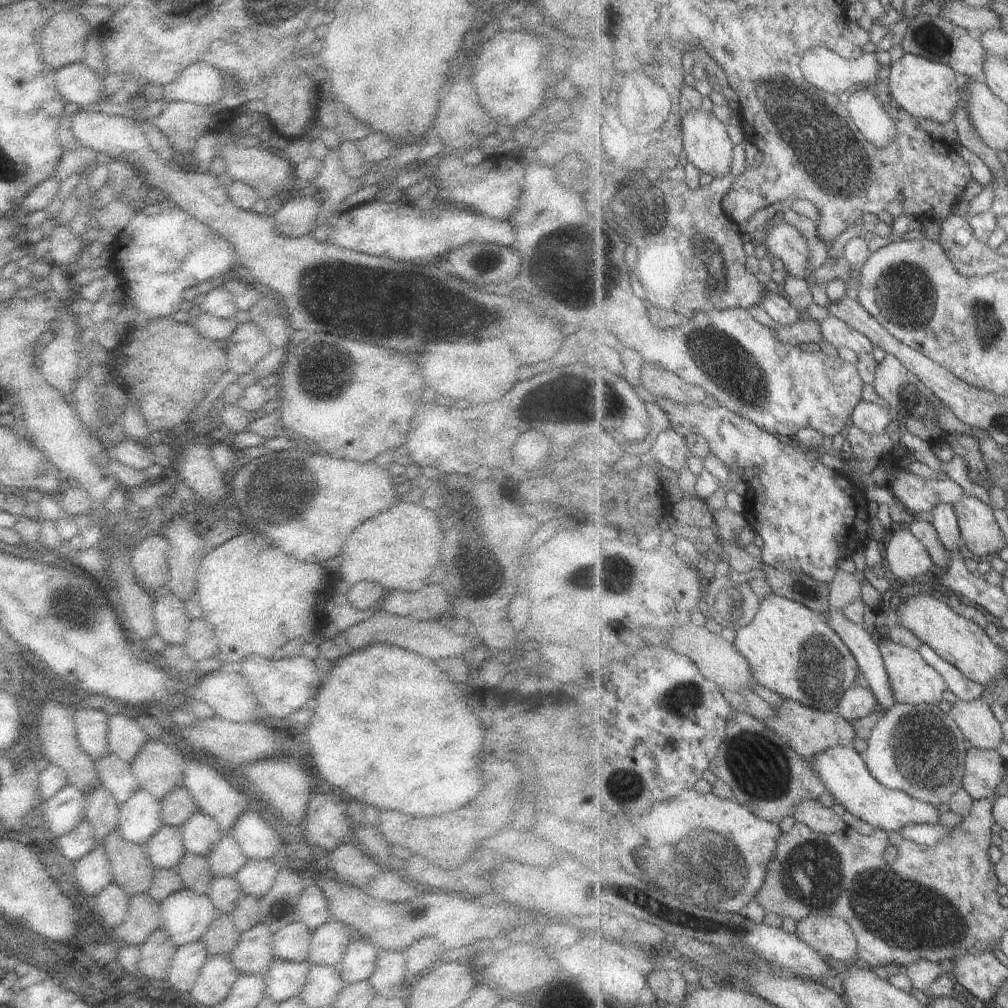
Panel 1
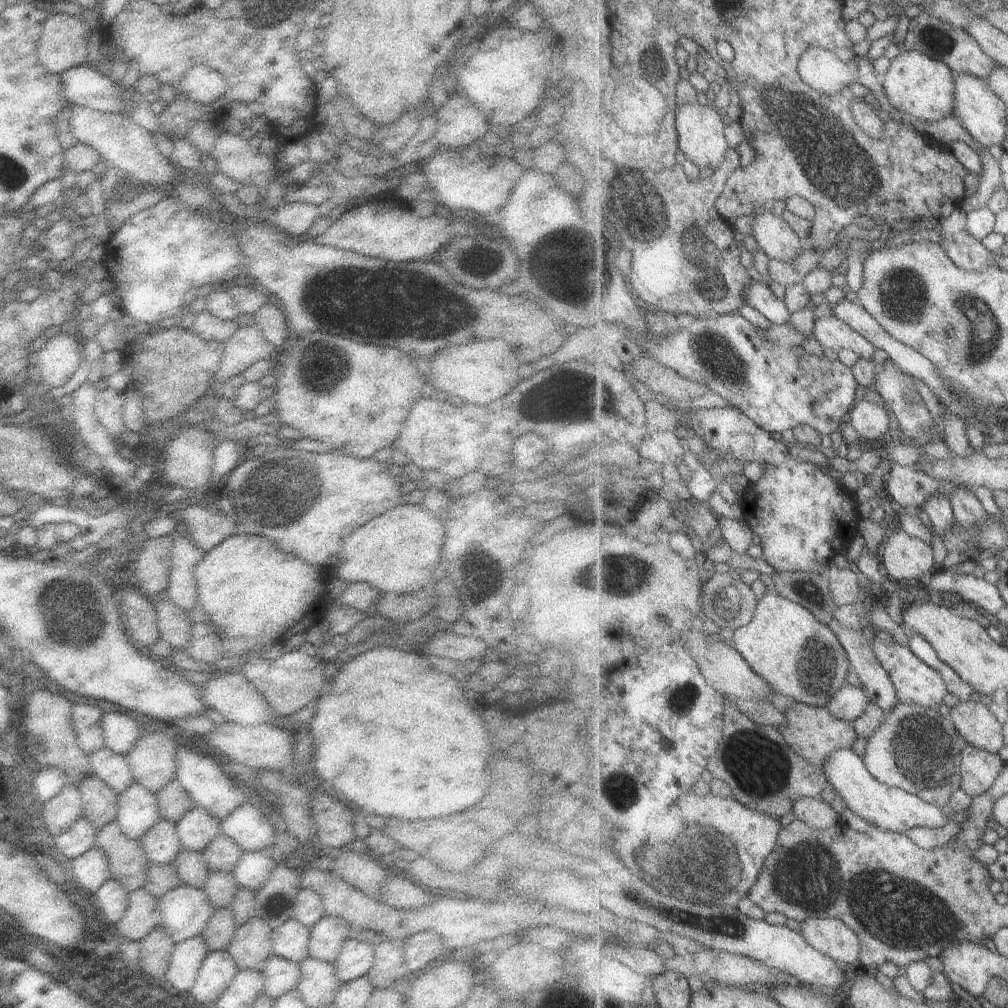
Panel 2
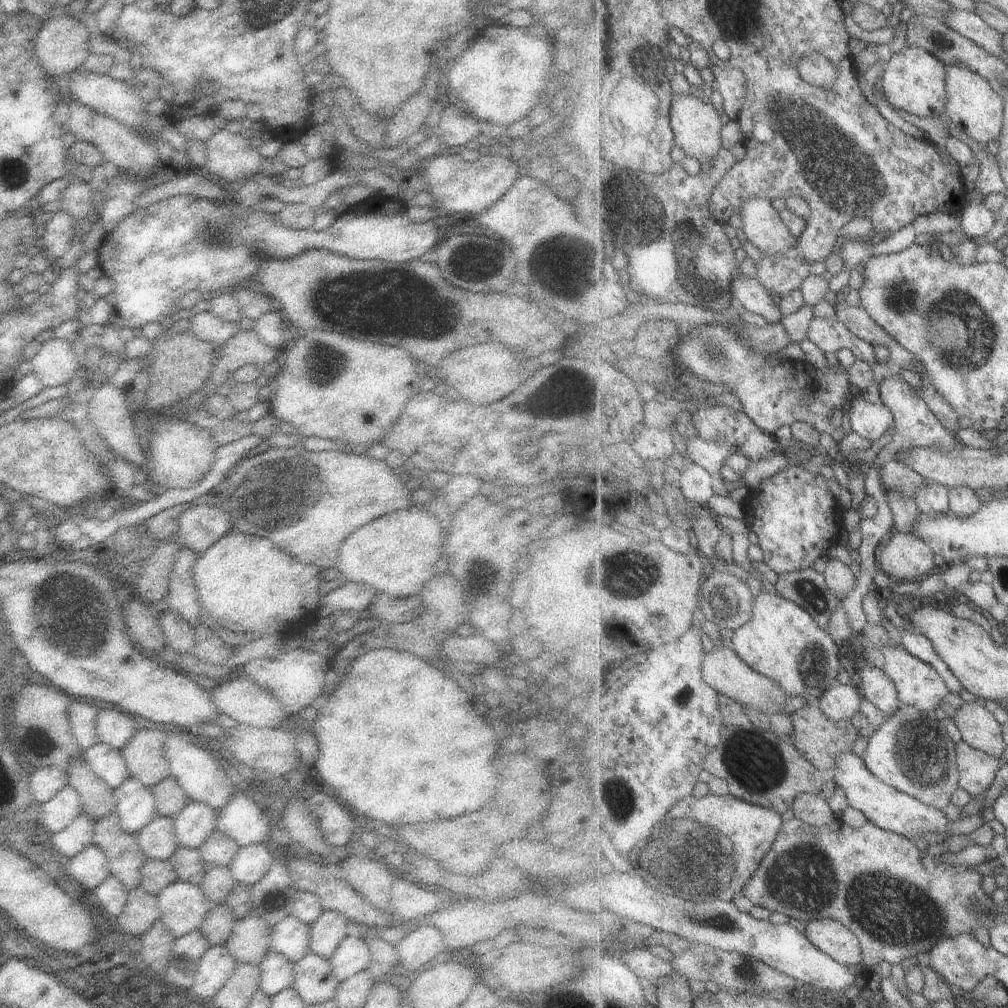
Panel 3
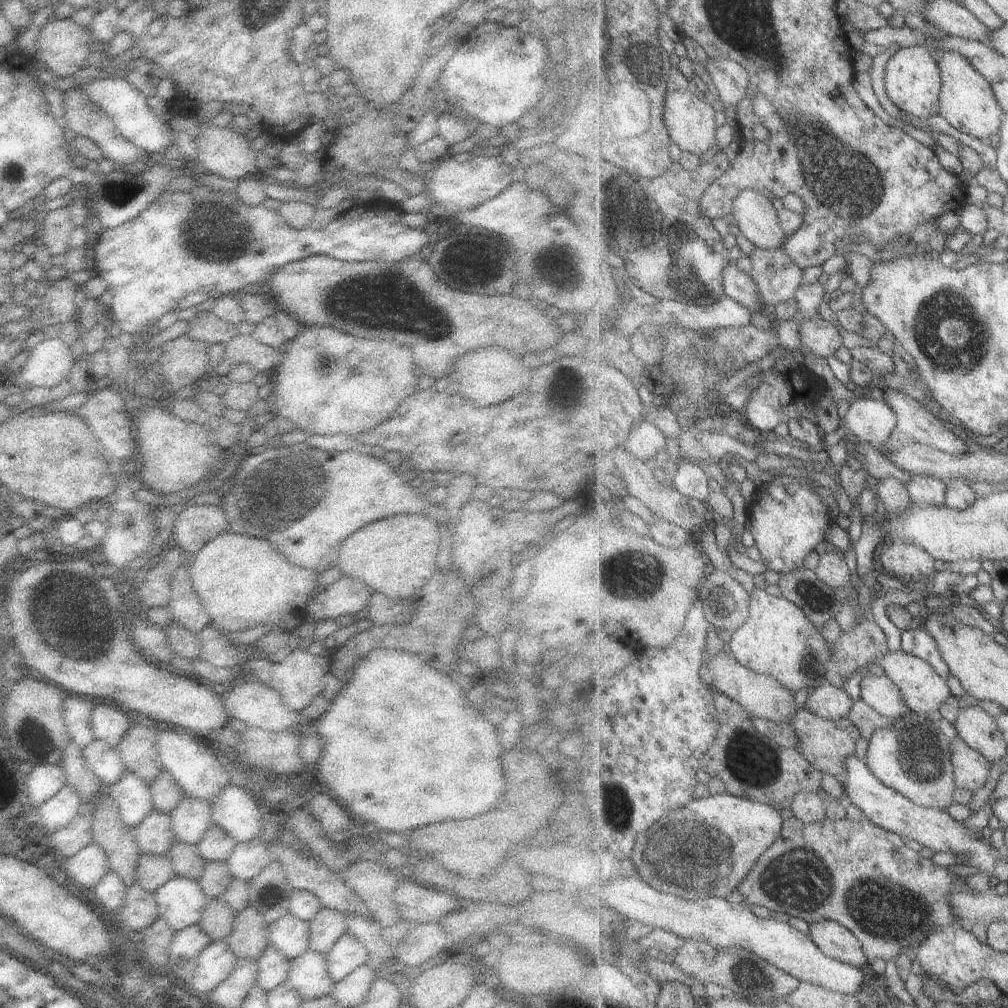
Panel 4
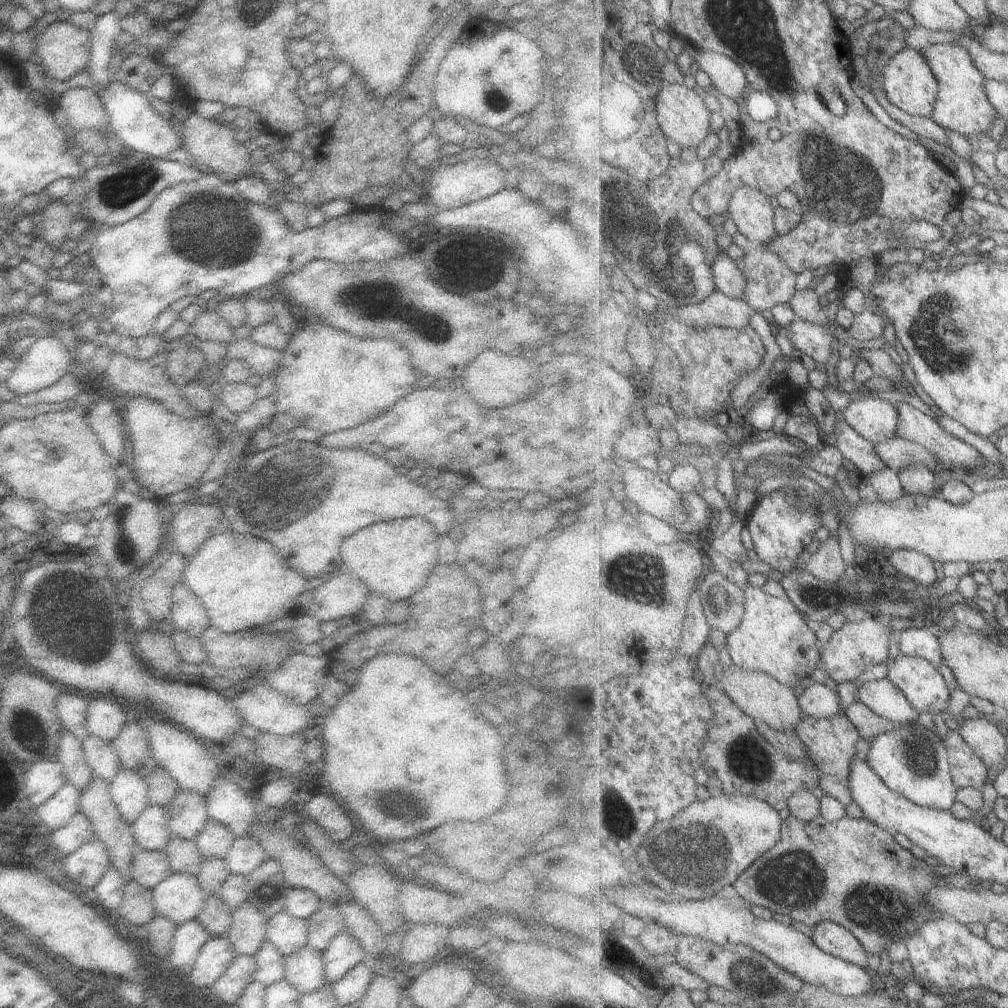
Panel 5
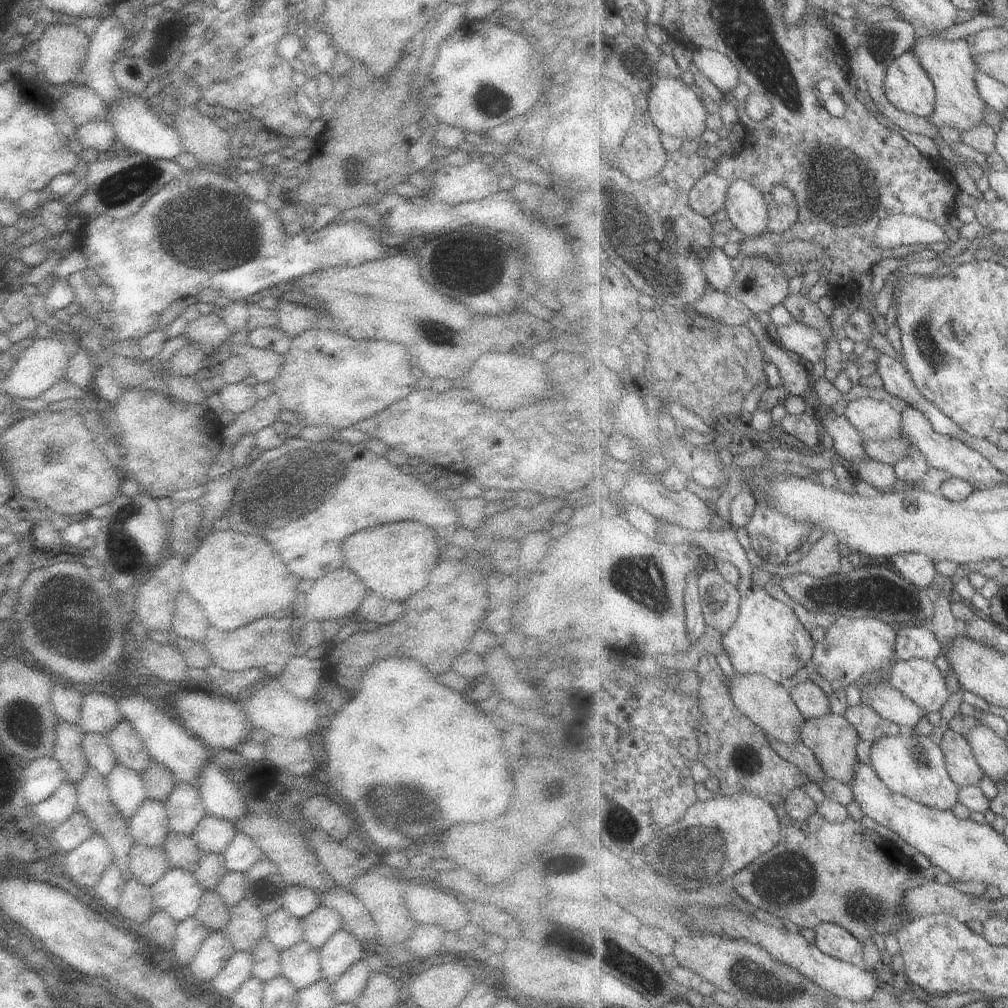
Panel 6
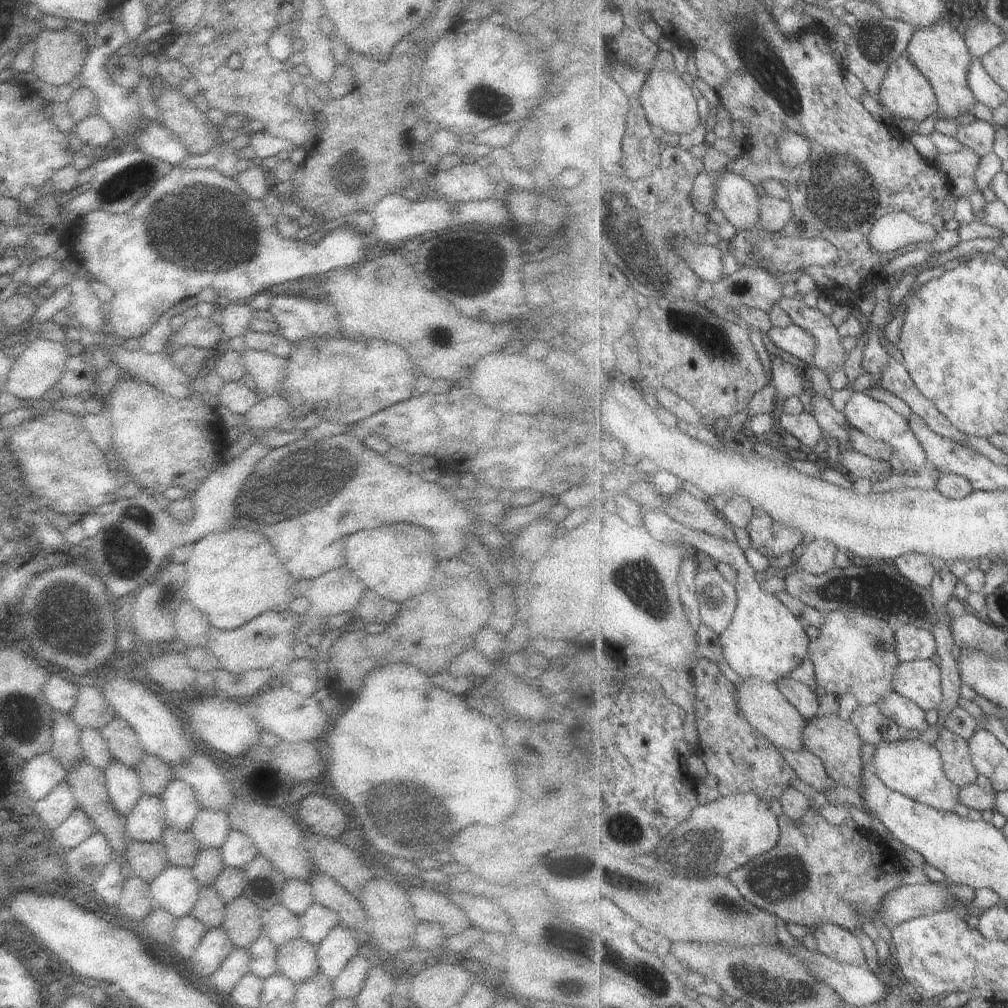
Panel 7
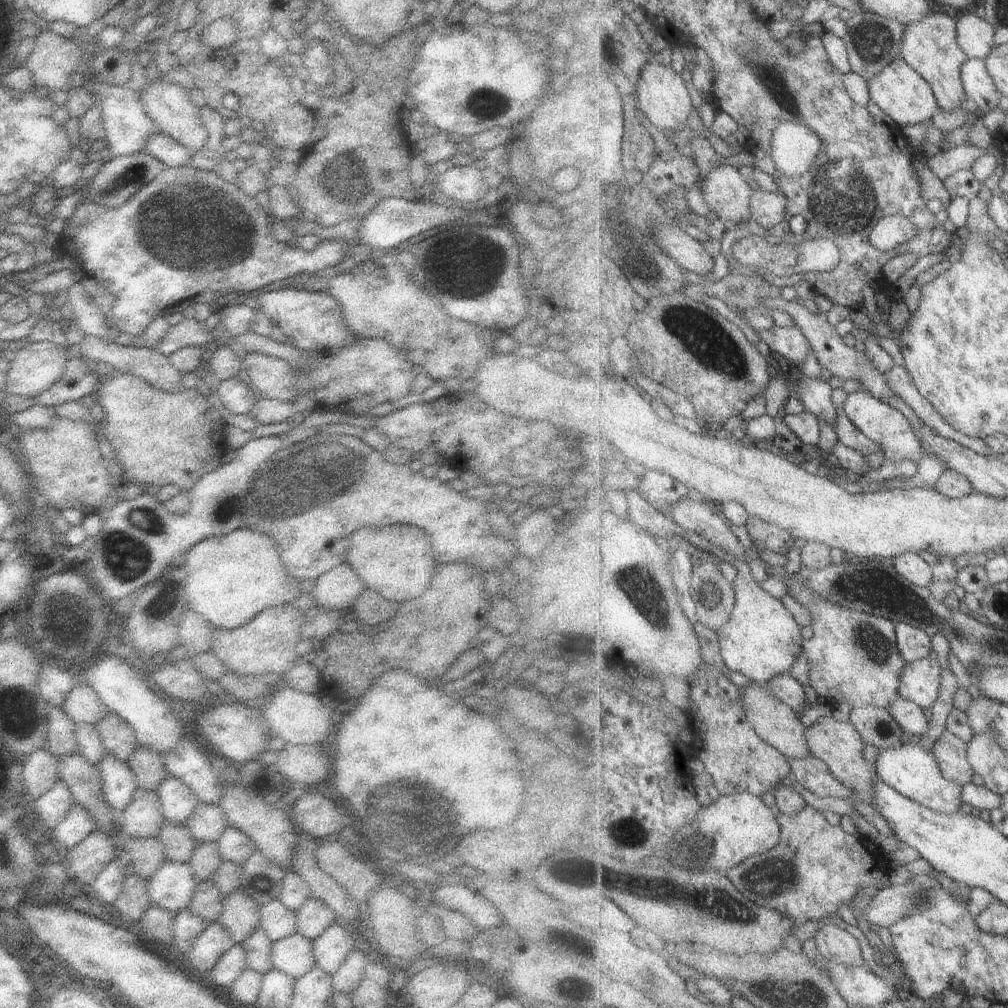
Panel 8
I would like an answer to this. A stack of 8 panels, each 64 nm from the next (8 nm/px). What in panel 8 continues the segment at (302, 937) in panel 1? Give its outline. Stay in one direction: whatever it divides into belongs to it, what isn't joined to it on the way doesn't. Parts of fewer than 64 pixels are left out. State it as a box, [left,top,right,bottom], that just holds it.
[258,898,297,942]

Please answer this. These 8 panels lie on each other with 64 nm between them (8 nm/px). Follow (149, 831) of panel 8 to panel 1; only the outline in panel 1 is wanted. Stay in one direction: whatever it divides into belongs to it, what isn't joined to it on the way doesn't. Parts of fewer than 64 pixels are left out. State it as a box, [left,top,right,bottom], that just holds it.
[145,824,186,869]

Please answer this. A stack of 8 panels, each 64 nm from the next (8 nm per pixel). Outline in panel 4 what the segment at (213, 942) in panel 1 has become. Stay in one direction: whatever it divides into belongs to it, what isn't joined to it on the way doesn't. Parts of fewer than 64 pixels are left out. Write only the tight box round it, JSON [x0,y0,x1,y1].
[198,898,235,942]

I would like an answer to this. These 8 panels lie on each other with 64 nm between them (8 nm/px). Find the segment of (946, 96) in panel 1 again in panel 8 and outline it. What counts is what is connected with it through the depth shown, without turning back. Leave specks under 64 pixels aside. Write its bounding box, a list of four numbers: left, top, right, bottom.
[868,57,939,128]

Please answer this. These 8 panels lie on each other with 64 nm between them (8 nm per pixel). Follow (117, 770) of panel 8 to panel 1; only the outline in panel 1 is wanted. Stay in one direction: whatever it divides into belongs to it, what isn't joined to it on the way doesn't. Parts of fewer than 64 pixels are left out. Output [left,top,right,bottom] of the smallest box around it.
[118,788,164,846]

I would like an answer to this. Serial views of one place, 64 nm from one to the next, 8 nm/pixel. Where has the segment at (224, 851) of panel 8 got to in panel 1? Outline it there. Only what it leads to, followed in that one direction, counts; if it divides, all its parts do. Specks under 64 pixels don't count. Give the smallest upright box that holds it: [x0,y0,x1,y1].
[234,859,276,896]

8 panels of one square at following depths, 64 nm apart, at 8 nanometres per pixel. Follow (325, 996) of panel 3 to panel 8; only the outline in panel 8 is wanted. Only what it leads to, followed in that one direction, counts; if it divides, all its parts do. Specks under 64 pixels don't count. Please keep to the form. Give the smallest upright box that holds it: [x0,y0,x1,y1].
[271,932,315,980]

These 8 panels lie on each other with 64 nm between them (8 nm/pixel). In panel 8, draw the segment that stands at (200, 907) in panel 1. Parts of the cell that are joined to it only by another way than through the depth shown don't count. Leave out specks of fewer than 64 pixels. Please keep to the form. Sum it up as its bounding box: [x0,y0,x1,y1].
[148,859,198,914]

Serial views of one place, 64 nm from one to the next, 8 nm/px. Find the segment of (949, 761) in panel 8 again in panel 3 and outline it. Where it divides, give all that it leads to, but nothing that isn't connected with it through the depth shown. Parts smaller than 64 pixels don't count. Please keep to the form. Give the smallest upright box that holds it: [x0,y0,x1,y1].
[956,739,1003,797]

